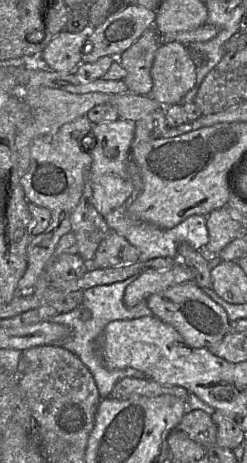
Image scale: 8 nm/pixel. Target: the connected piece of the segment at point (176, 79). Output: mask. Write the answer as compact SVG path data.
M179 42L162 44L155 54L151 68L153 88L150 96L162 107L182 103L183 97L196 84L196 62L189 46Z

